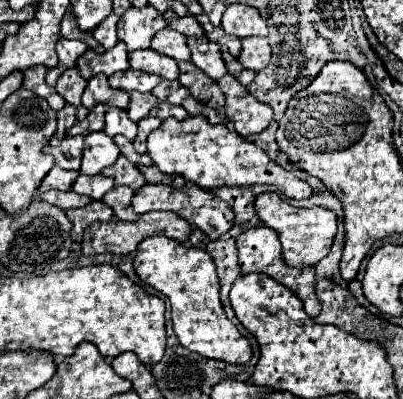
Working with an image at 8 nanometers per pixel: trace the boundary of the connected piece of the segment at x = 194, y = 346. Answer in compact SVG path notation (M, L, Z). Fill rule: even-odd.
M152 235L138 245L134 271L146 285L154 287L170 299L174 333L186 349L208 359L220 359L236 365L250 361L252 349L248 339L244 339L244 335L222 309L218 297L216 265L208 253L196 247L184 247L164 235Z

